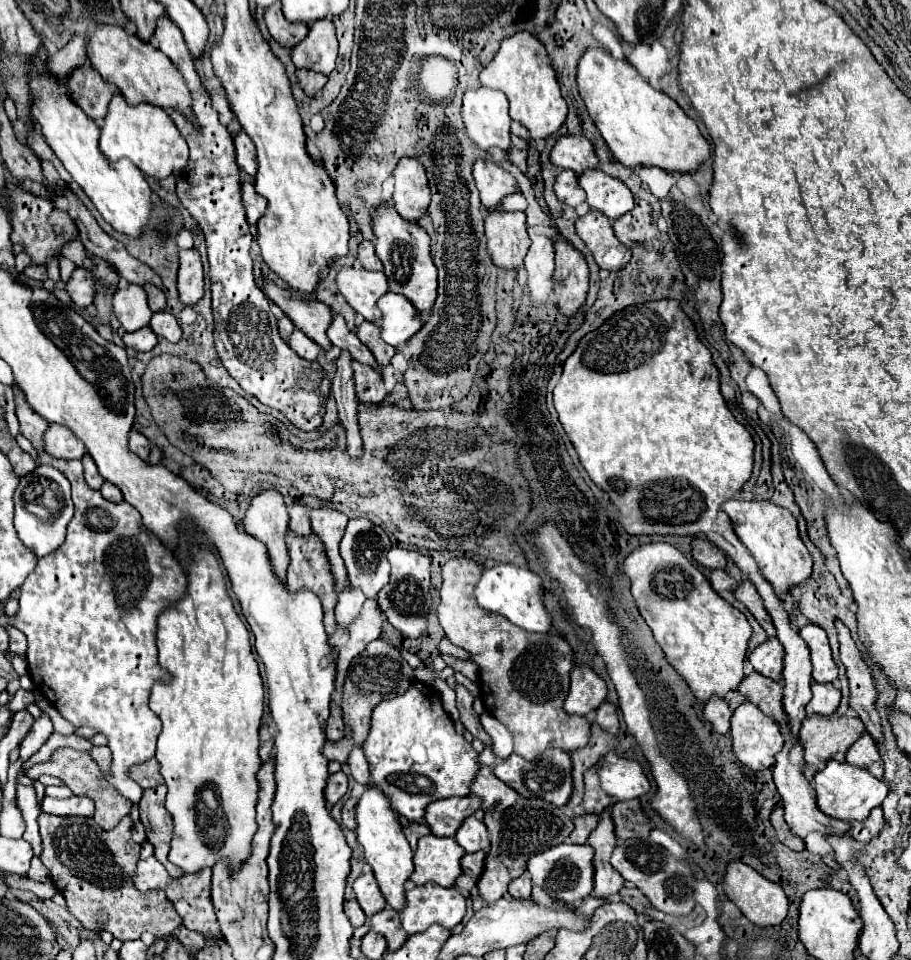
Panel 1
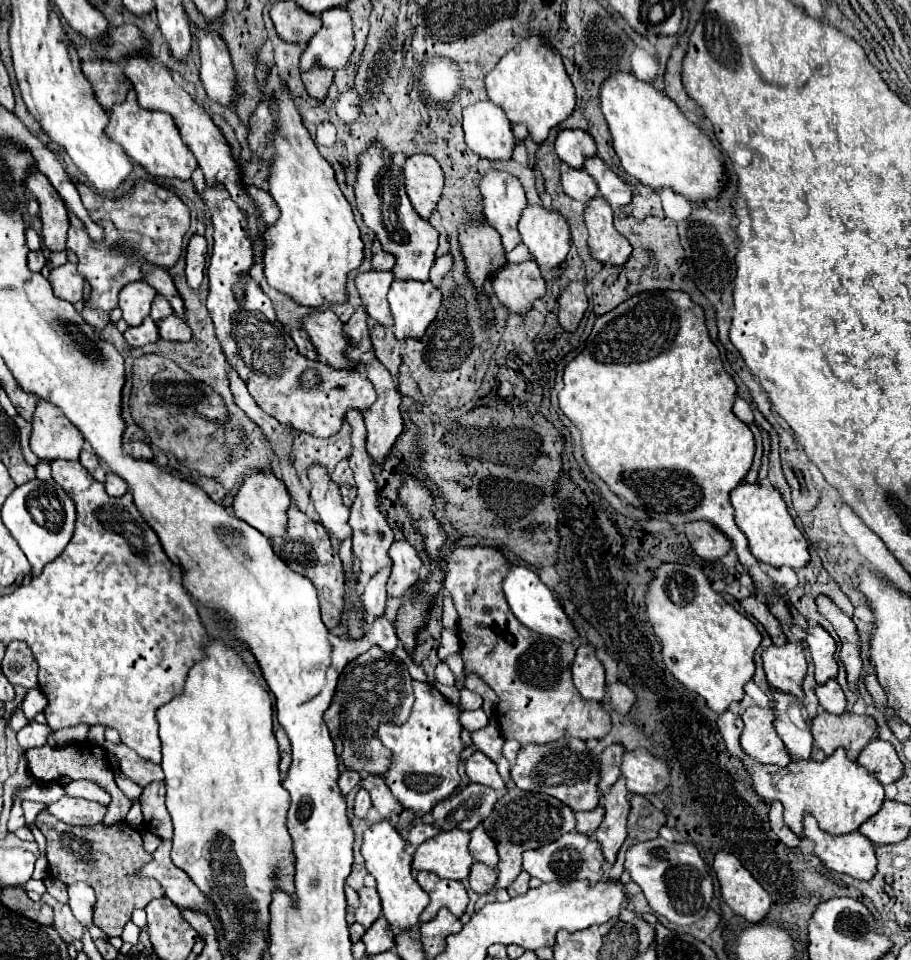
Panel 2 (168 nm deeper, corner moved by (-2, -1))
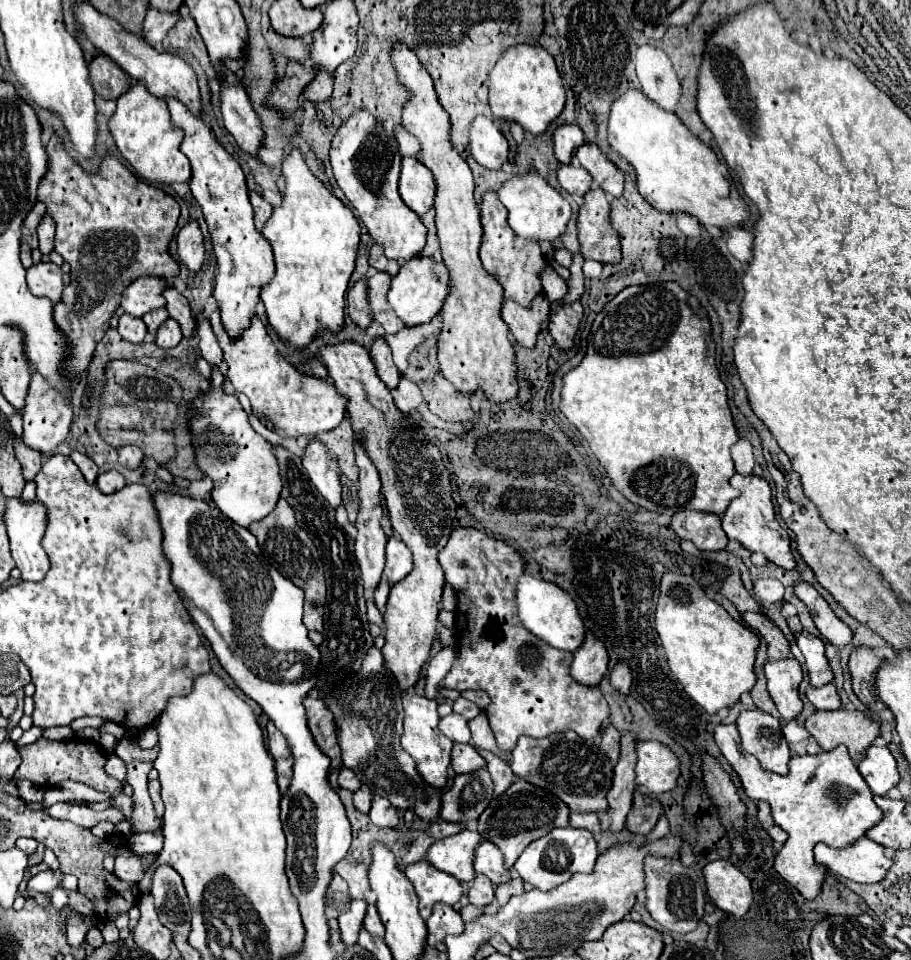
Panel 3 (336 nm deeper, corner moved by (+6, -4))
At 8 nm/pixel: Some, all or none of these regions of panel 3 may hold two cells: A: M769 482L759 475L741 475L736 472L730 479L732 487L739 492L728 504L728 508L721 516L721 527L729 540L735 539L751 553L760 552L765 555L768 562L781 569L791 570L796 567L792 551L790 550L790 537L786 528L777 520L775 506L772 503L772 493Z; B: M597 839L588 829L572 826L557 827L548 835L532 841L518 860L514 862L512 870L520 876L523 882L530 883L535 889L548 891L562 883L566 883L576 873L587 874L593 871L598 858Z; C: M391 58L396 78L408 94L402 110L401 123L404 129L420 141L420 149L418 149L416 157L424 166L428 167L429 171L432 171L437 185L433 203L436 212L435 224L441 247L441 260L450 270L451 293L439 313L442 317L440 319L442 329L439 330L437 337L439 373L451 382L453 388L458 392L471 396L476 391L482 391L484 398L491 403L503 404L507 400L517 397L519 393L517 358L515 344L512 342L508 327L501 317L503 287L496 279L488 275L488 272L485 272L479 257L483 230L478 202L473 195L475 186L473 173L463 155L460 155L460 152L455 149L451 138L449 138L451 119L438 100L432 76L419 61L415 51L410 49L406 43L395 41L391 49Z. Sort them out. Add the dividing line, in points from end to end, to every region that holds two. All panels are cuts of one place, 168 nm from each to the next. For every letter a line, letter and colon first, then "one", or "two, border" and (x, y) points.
A: one
B: one
C: one

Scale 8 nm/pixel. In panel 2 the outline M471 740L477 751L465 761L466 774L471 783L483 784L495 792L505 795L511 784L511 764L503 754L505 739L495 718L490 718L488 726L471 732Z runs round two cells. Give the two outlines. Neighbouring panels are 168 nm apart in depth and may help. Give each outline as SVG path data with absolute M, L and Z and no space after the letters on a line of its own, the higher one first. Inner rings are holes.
M490 718L488 726L479 731L471 732L471 740L477 751L483 752L488 759L492 760L497 766L497 770L508 784L511 784L510 769L511 764L503 754L505 739L500 733L500 726L495 718Z
M476 751L472 757L465 761L465 764L465 772L471 783L483 784L502 795L508 792L508 783L500 776L496 764L488 759L483 752Z

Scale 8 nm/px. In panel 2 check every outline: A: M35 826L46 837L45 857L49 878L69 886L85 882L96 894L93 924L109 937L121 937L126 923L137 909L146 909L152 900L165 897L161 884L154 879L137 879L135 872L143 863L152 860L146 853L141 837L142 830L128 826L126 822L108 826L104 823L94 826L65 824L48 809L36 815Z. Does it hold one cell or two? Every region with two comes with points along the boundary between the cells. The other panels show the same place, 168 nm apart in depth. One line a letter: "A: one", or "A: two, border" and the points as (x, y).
A: one

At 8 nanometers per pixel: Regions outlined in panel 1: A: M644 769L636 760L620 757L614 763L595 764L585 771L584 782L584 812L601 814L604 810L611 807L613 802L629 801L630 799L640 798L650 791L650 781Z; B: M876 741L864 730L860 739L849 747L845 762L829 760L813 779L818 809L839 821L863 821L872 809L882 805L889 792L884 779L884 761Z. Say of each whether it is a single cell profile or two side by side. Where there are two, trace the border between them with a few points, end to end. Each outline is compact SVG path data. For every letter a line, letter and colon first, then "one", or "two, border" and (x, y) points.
A: two, border (601, 763), (598, 768), (599, 785), (613, 801)
B: two, border (845, 762), (865, 768), (877, 778), (884, 780)

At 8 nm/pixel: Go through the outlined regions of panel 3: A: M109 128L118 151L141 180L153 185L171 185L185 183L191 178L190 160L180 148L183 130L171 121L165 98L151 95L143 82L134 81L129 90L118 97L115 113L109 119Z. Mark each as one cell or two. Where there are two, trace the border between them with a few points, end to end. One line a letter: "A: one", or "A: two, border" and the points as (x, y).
A: one

